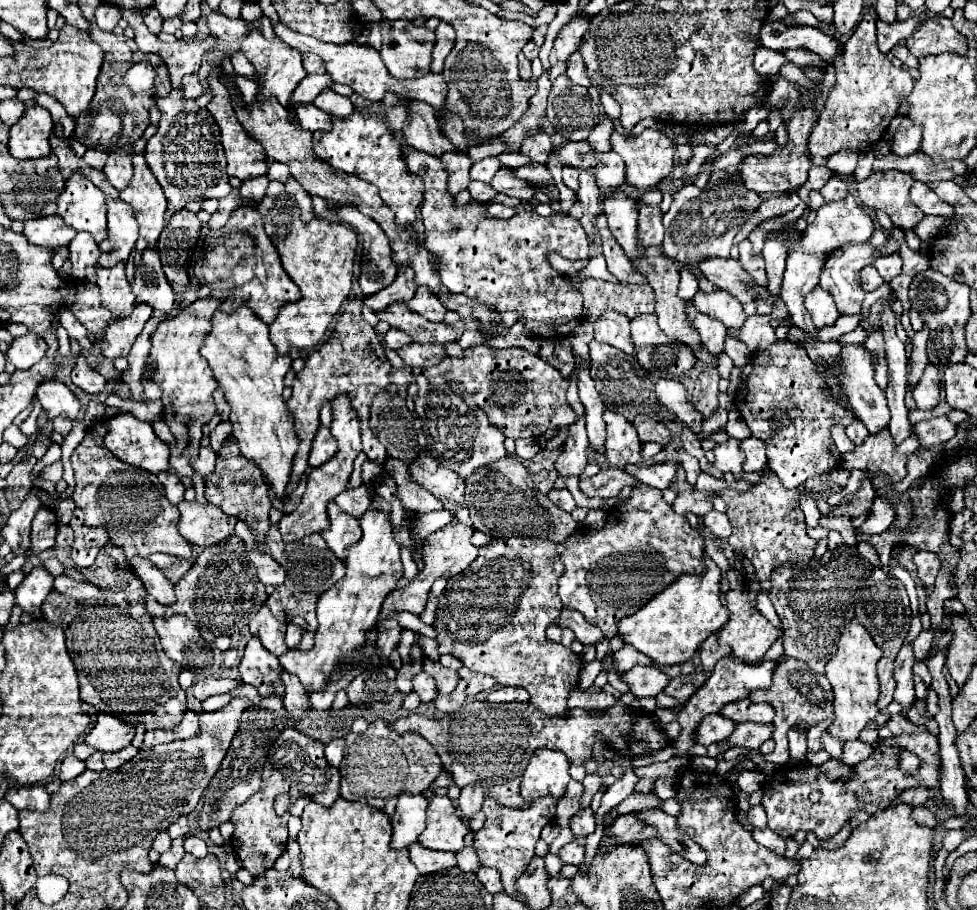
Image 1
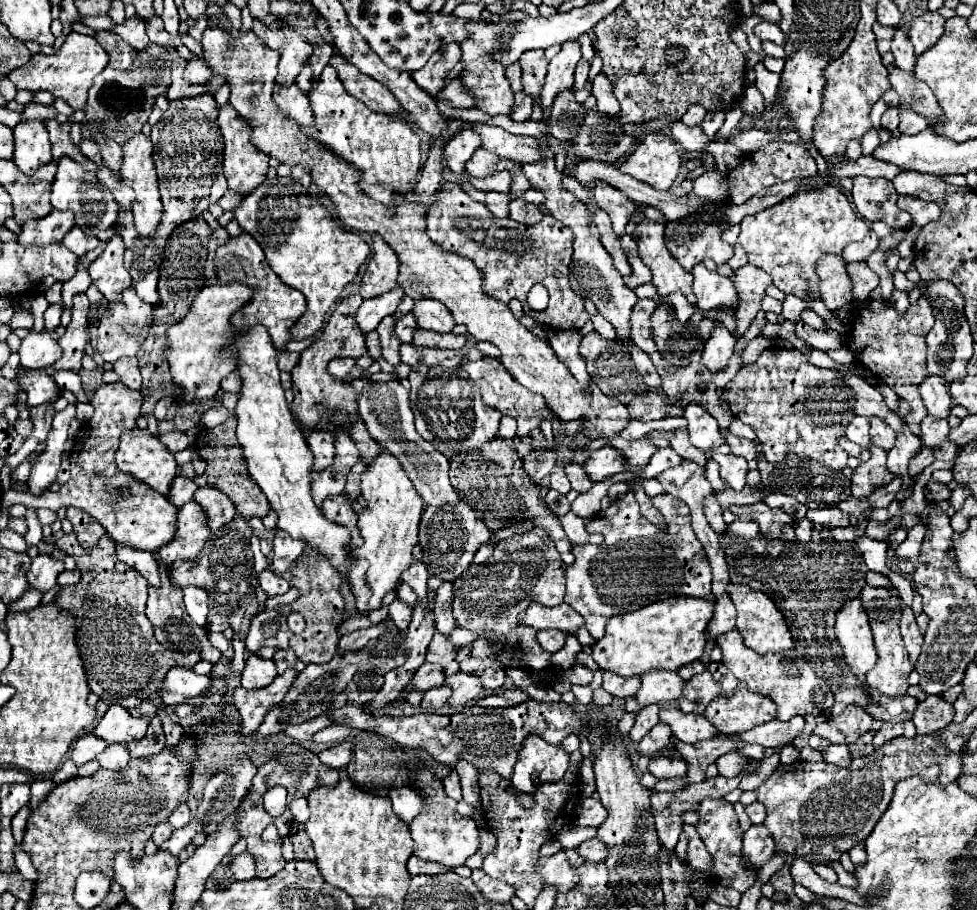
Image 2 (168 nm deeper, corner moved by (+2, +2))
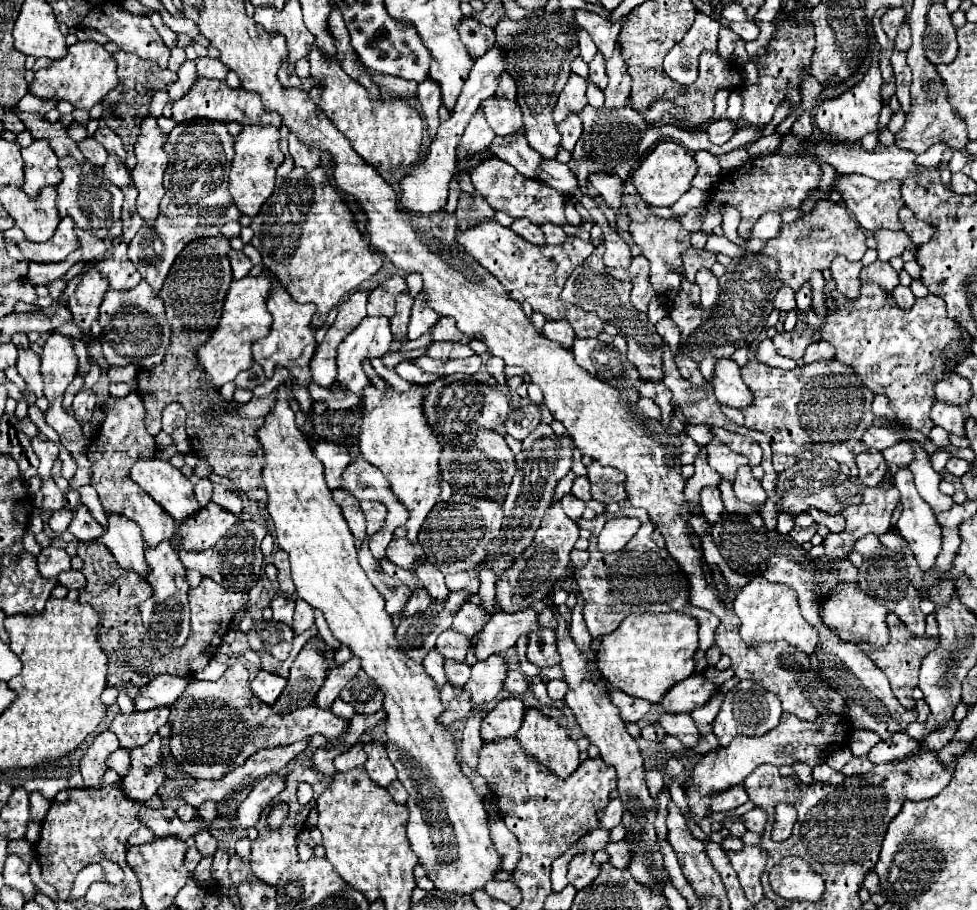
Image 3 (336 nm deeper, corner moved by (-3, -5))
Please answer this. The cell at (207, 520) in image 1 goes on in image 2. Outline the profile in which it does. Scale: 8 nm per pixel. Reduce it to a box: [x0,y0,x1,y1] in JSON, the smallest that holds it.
[195,486,235,532]

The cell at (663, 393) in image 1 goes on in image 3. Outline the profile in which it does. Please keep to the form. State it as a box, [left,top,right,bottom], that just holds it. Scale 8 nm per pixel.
[706,437,748,481]

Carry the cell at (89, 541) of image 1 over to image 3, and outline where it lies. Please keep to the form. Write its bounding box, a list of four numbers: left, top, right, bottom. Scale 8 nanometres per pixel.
[68,507,104,541]

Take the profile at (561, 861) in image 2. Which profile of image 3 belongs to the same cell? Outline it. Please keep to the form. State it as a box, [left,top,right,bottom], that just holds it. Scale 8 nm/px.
[568,851,598,891]

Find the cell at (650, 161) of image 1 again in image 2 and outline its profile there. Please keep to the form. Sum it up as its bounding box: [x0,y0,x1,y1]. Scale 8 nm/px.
[619,132,681,190]

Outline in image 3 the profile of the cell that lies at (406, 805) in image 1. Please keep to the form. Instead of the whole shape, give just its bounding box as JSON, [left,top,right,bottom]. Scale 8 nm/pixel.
[388,781,408,805]

